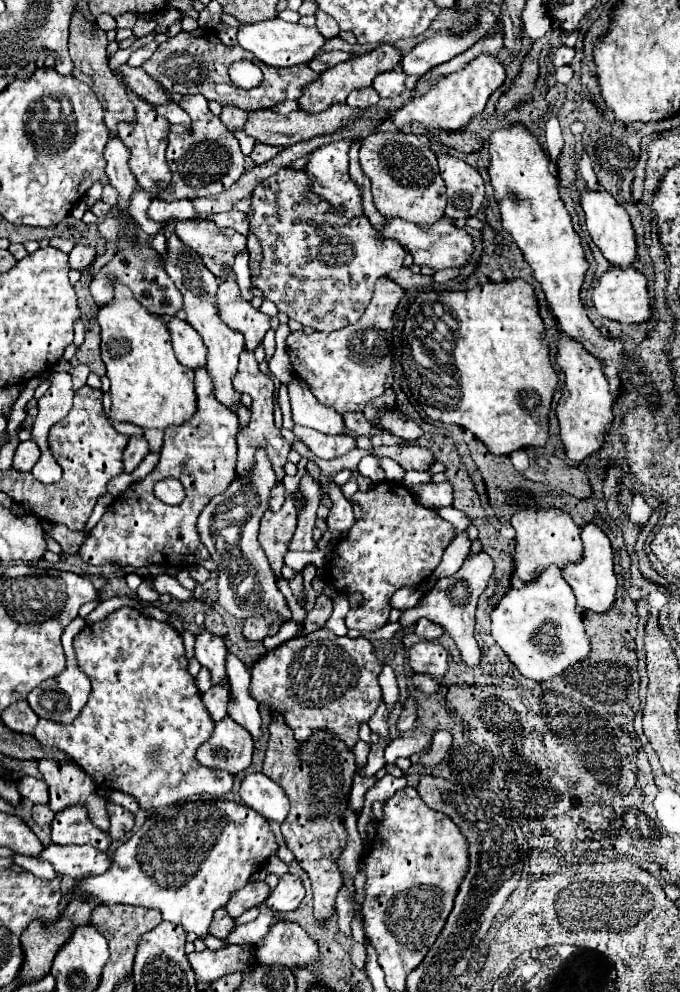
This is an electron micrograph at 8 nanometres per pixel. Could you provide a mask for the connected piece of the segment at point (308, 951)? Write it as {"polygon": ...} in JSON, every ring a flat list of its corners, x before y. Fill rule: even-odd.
{"polygon":[[276,922,270,928,264,946,260,946,256,954,256,960,262,964,282,964,296,968,316,960,318,944,298,924]]}

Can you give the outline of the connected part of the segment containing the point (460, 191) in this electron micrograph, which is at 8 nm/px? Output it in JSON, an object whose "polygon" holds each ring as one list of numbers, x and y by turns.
{"polygon":[[438,156,438,168,448,192,444,216,452,220,476,216,484,200,484,180,478,170,452,156]]}

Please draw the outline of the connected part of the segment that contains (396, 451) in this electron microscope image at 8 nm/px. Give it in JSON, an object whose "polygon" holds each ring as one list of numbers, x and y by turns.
{"polygon":[[400,444,400,446,380,446,370,452,376,458,392,458,398,462,406,472,408,470,418,470,426,472,430,466,436,462,434,454,428,452,428,448,422,446,412,446,412,444]]}

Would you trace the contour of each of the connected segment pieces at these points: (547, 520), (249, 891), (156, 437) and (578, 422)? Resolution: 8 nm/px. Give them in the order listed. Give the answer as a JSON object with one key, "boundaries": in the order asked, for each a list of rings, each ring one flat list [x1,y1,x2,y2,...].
{"boundaries":[[[548,508,548,510,518,510,510,524,516,530,516,556,514,564,516,570,514,574,522,582,534,582,548,566,558,566,564,568,568,562,580,562,582,560,582,540,580,540,580,528,574,524,574,520,558,510,558,508]],[[248,882,244,888,240,888,238,892,232,894,232,900,226,904,228,916,238,918,242,916,246,910,260,906,270,894,270,888,266,882]],[[147,429,144,431,149,450,151,452,160,452,163,445,164,431,160,429]],[[564,334,558,338,556,364,566,376,566,386,556,408,560,422,560,438,564,442,566,456,572,462,582,462,604,446,604,436,614,420,614,412,612,412,614,398,610,394,608,380,602,374,600,362,592,354,584,352,584,348,580,348,574,340,570,340]]]}

